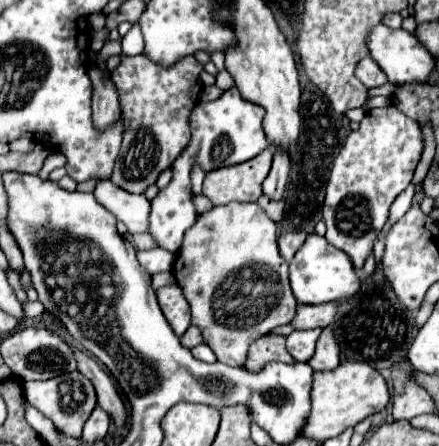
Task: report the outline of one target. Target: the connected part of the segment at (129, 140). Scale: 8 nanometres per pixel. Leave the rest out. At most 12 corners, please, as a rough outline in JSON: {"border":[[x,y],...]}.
{"border":[[122,56],[110,180],[156,184],[190,142],[202,64]]}

